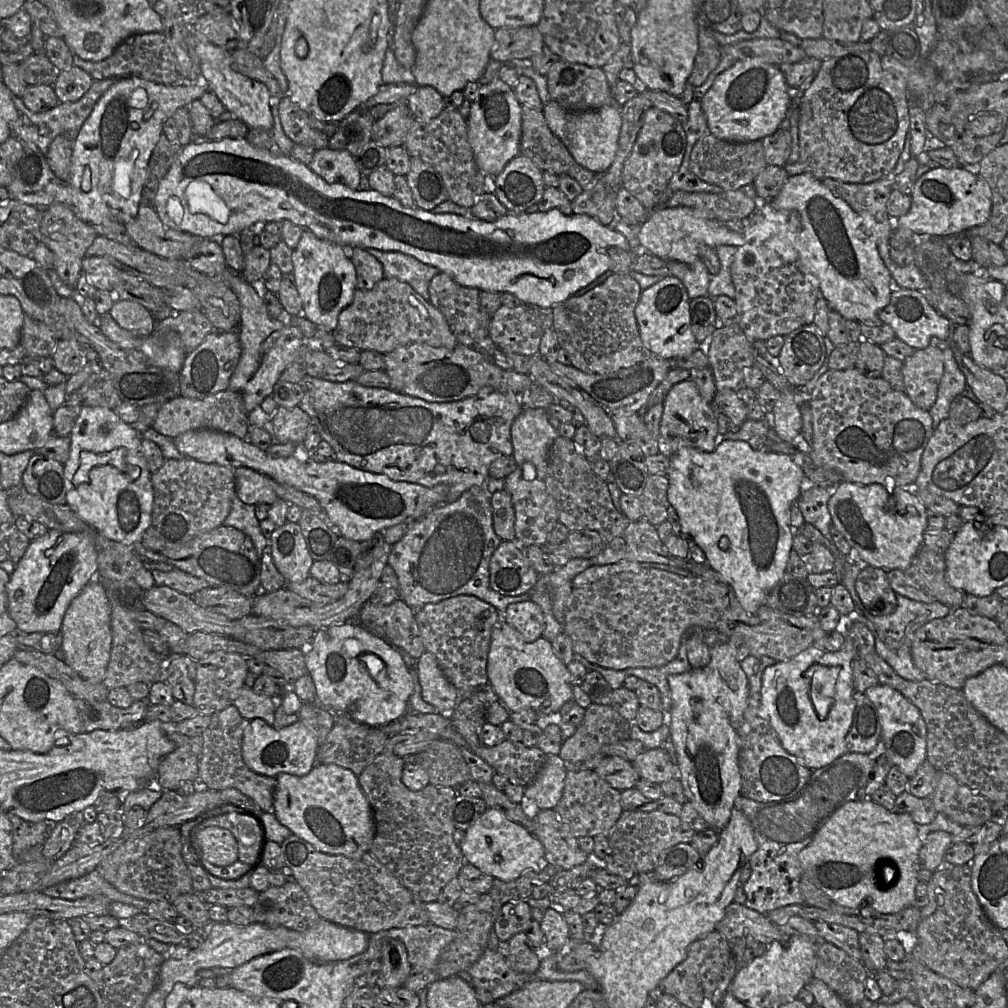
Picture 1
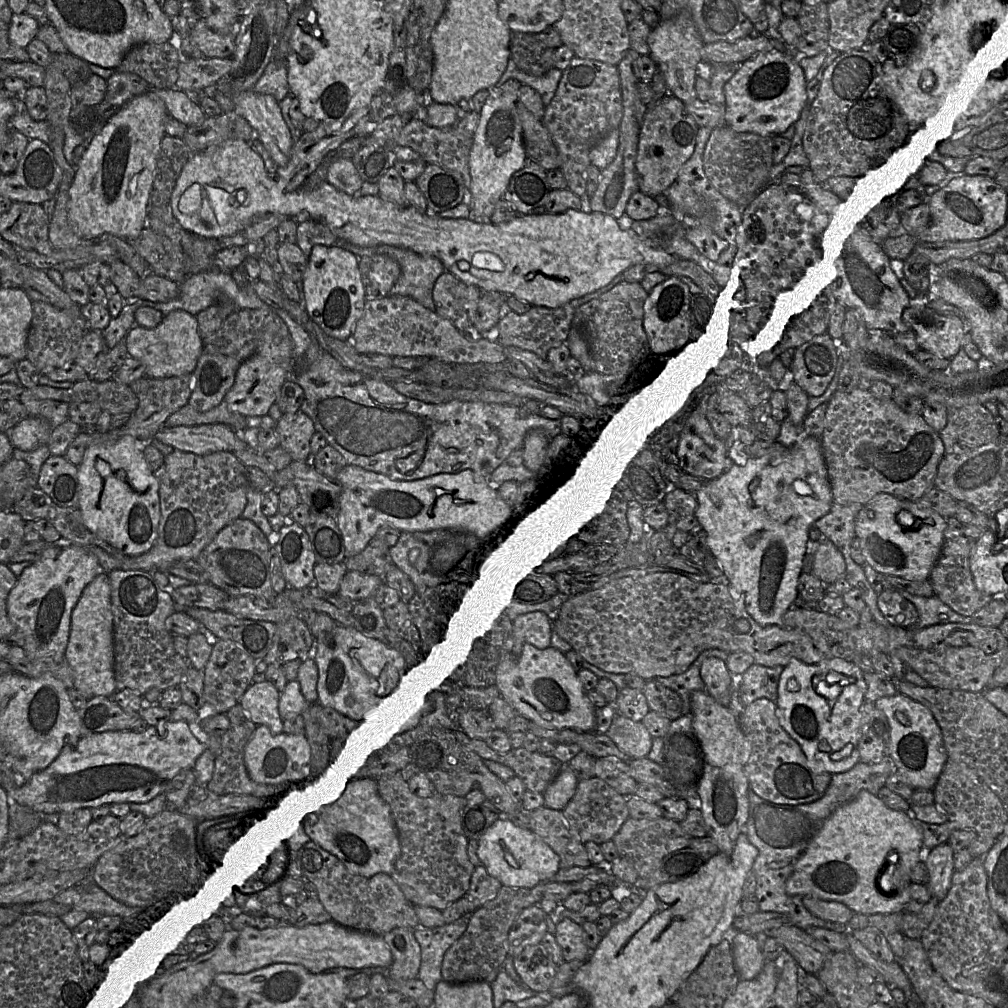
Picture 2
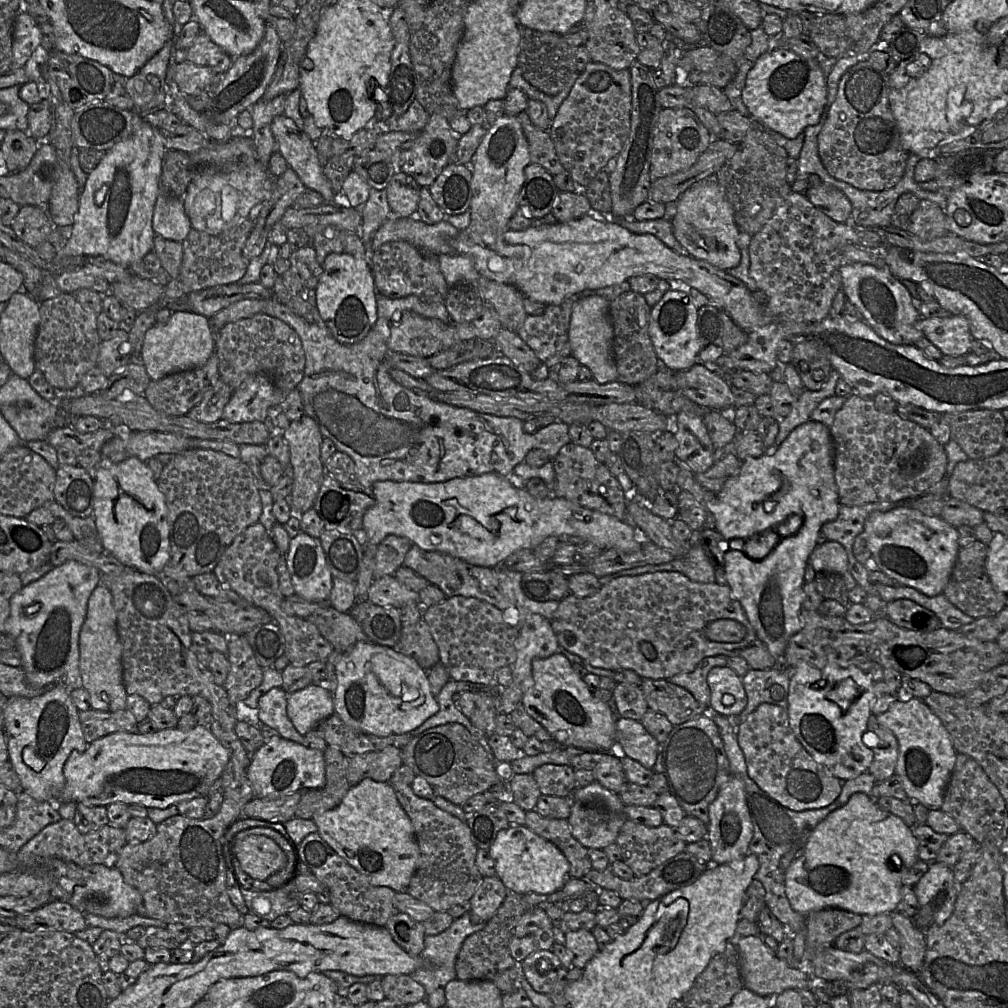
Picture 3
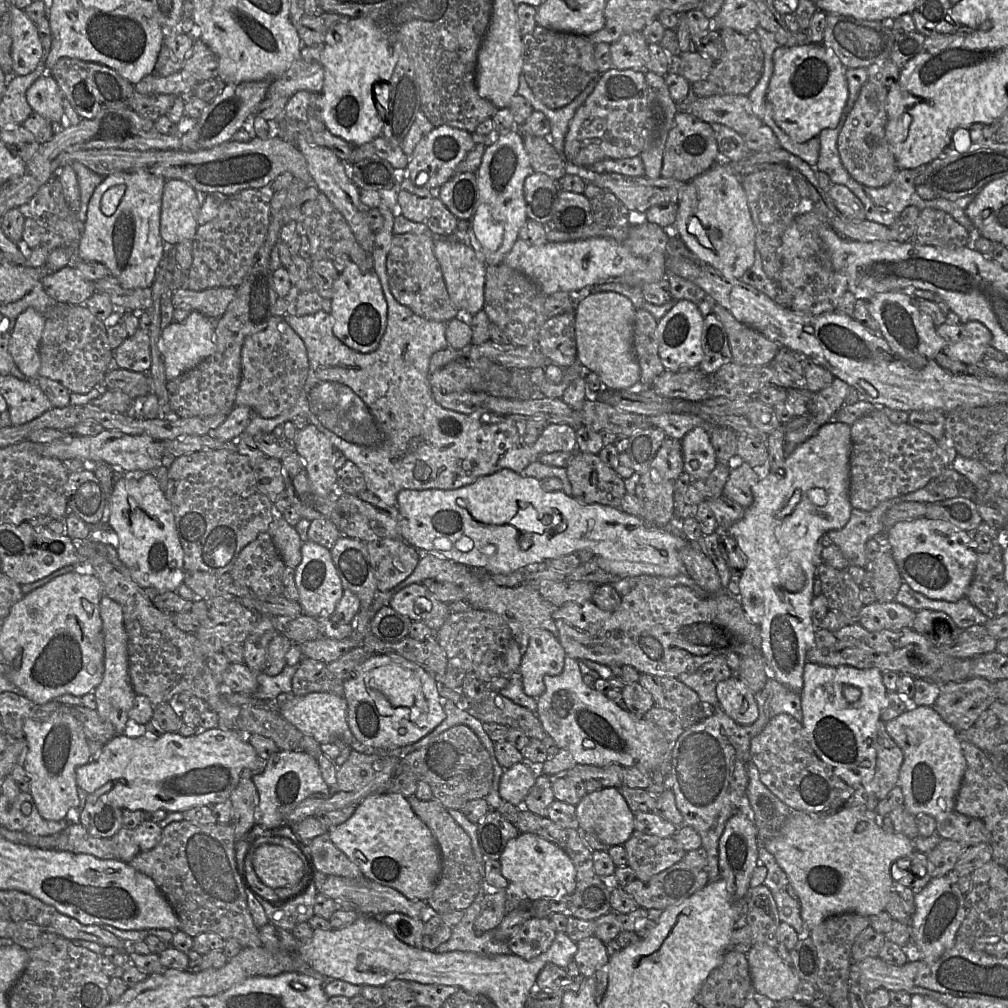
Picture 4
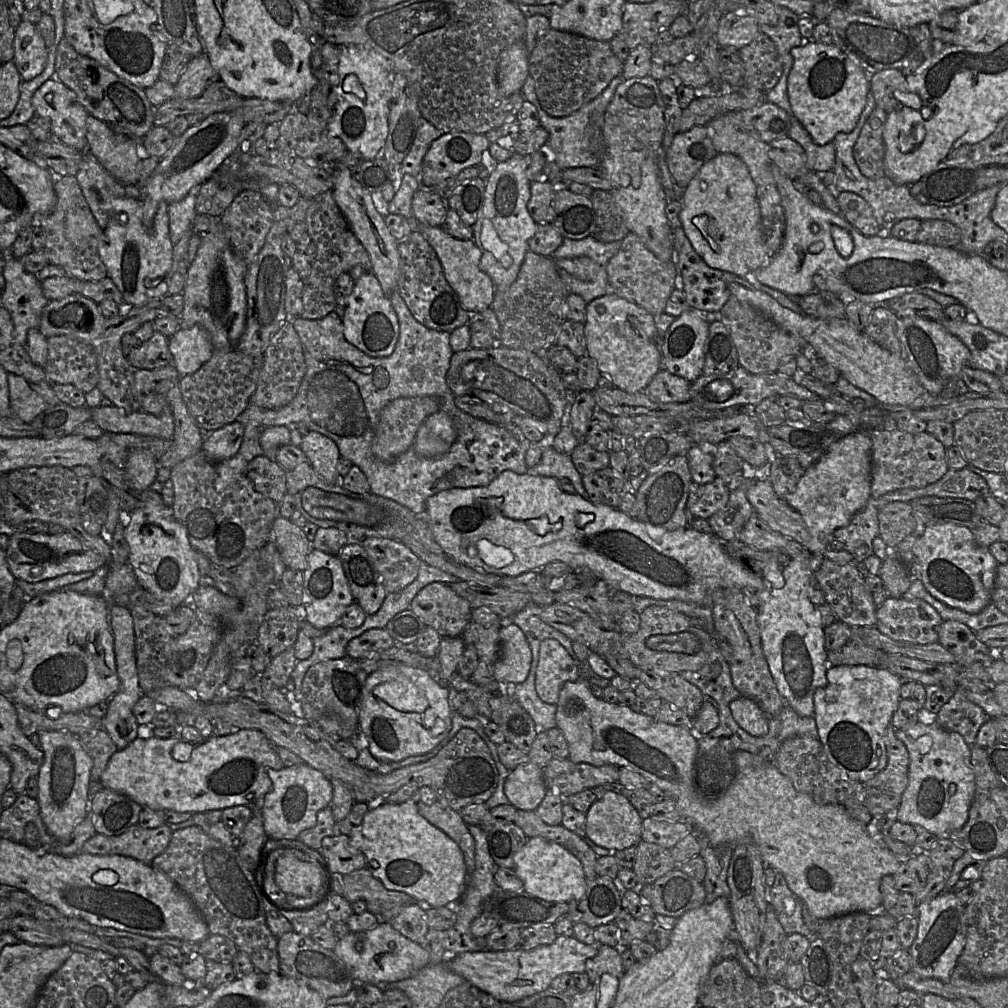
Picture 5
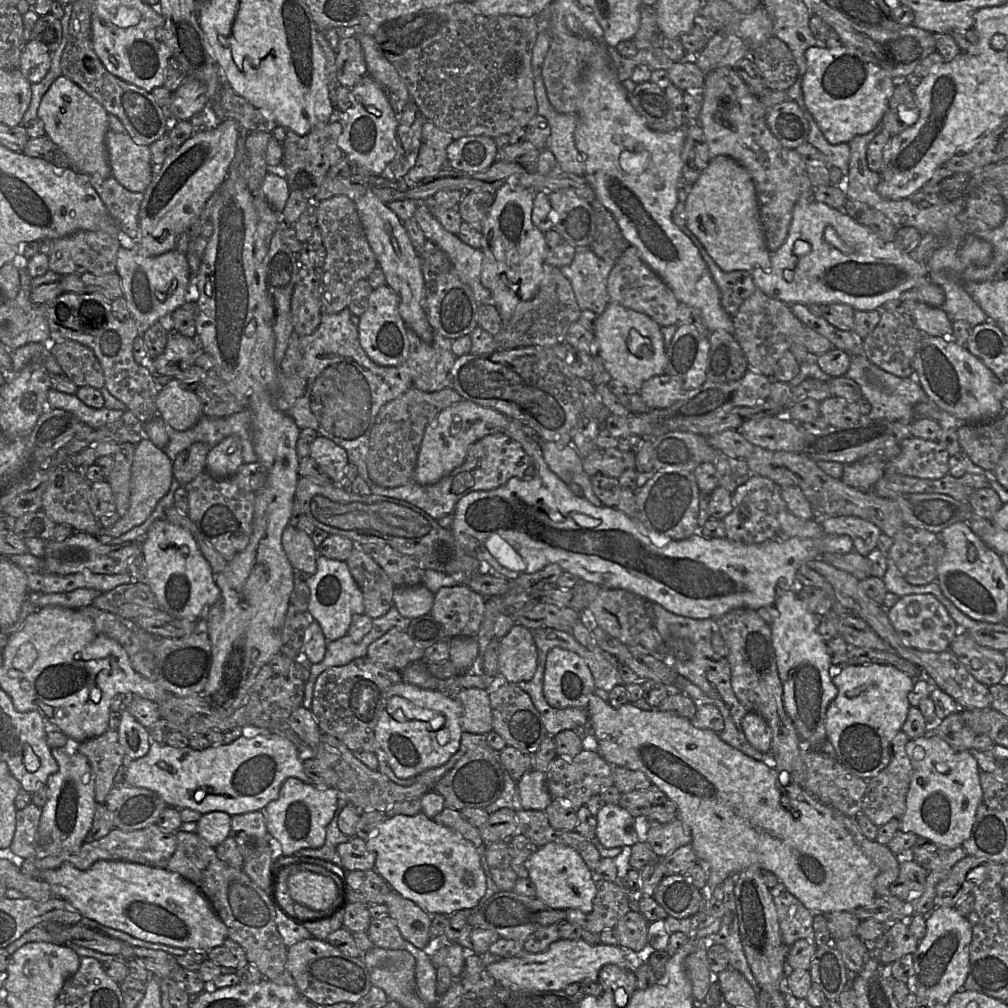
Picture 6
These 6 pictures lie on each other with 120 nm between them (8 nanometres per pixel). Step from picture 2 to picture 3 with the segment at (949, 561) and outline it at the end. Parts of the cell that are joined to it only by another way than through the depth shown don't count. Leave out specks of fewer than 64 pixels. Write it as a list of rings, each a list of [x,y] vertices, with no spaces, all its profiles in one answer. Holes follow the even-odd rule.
[[[979,540],[968,547],[960,548],[954,569],[943,591],[943,595],[953,605],[974,619],[995,617],[1006,606],[1007,595],[995,589],[987,574],[987,550],[987,545]]]

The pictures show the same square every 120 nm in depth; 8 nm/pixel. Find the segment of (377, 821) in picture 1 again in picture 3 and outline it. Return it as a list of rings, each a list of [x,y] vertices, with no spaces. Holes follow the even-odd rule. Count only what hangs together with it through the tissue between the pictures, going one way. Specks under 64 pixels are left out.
[[[389,783],[411,820],[420,852],[416,871],[406,893],[424,902],[435,912],[448,912],[455,905],[469,902],[483,876],[476,866],[478,848],[466,822],[440,809],[432,800],[417,796],[411,786]]]

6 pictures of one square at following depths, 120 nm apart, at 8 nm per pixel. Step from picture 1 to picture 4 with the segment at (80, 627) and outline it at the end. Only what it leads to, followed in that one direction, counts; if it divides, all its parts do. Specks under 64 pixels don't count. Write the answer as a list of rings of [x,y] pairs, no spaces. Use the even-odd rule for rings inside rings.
[[[105,594],[100,599],[99,608],[104,637],[104,673],[101,683],[92,693],[96,698],[96,712],[113,725],[116,735],[123,735],[128,712],[133,706],[136,695],[129,676],[128,637],[124,626],[123,610],[118,602]]]

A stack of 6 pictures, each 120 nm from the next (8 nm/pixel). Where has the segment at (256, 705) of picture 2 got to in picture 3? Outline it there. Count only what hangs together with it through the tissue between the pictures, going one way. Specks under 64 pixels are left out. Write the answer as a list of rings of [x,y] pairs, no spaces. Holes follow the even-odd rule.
[[[274,687],[263,694],[258,701],[258,718],[263,726],[276,730],[282,738],[309,748],[305,737],[296,730],[287,714],[288,695],[282,687]]]

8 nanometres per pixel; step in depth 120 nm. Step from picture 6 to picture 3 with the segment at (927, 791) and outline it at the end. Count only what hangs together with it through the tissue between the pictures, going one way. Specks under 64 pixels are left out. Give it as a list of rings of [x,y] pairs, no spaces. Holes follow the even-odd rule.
[[[911,698],[906,702],[897,701],[887,711],[875,716],[878,722],[888,728],[897,739],[899,755],[895,773],[901,778],[910,802],[921,803],[929,810],[941,809],[957,752],[950,734],[939,717],[918,698]]]

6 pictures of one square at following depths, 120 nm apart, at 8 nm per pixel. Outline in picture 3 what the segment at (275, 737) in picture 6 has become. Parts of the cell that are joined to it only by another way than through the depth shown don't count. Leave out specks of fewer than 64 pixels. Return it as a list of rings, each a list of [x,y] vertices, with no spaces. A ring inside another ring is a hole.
[[[199,724],[187,731],[175,727],[147,734],[115,732],[91,742],[84,752],[71,752],[63,766],[65,785],[53,803],[75,802],[86,806],[105,807],[113,803],[123,803],[164,809],[181,801],[207,797],[212,785],[221,777],[229,756],[229,751],[220,744],[208,727]]]

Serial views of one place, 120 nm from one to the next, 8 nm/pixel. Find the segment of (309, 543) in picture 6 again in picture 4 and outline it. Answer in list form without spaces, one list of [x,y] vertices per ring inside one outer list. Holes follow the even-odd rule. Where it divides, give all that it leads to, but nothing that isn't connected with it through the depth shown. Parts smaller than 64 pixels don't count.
[[[282,517],[275,519],[268,530],[286,567],[296,568],[302,560],[301,540],[295,527]]]

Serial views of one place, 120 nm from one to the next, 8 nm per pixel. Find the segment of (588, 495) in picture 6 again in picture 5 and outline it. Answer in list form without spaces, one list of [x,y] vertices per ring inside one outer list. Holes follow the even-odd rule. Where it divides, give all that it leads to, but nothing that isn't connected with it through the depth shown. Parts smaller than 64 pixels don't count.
[[[545,445],[539,463],[528,472],[556,479],[568,479],[573,484],[576,493],[582,498],[588,499],[582,475],[576,470],[570,454],[561,453],[552,446]]]

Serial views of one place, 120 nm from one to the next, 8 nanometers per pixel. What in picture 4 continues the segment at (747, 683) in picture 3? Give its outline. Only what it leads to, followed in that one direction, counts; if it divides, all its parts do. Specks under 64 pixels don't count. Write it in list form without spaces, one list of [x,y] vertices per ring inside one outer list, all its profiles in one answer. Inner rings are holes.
[[[771,677],[767,680],[765,687],[755,693],[755,699],[761,715],[761,708],[758,701],[758,696],[765,700],[764,712],[770,712],[770,717],[778,714],[788,714],[799,722],[802,722],[803,713],[801,708],[800,694],[789,689],[785,685]]]

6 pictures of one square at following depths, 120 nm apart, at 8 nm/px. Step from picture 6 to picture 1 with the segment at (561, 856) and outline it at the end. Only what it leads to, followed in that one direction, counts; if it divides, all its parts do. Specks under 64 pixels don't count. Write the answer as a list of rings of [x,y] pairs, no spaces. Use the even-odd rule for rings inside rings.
[[[490,807],[465,831],[459,847],[467,862],[506,882],[514,881],[528,871],[540,872],[549,864],[545,860],[542,843],[535,836],[502,812]]]

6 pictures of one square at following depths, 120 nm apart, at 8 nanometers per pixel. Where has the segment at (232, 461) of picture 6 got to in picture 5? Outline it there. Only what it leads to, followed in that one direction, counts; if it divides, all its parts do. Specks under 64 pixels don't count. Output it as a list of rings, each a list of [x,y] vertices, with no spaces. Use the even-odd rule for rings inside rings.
[[[234,421],[207,433],[202,447],[203,454],[212,460],[226,460],[239,453],[244,436],[244,426]]]

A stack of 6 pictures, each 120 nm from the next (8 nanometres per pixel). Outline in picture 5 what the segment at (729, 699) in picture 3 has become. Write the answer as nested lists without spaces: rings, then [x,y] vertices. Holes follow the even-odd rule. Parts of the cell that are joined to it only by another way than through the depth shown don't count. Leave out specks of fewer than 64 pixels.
[[[740,696],[730,703],[730,710],[737,724],[752,736],[765,736],[769,731],[769,719],[753,700]]]

